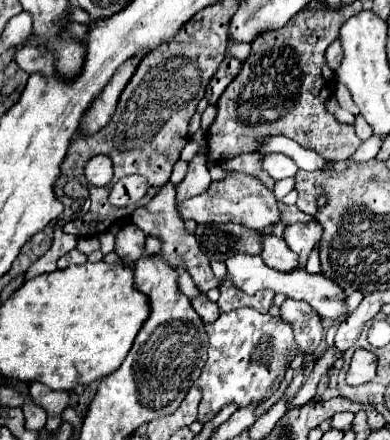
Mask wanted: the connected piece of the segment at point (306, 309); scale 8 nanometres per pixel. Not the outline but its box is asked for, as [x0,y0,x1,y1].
[281,298,323,354]

